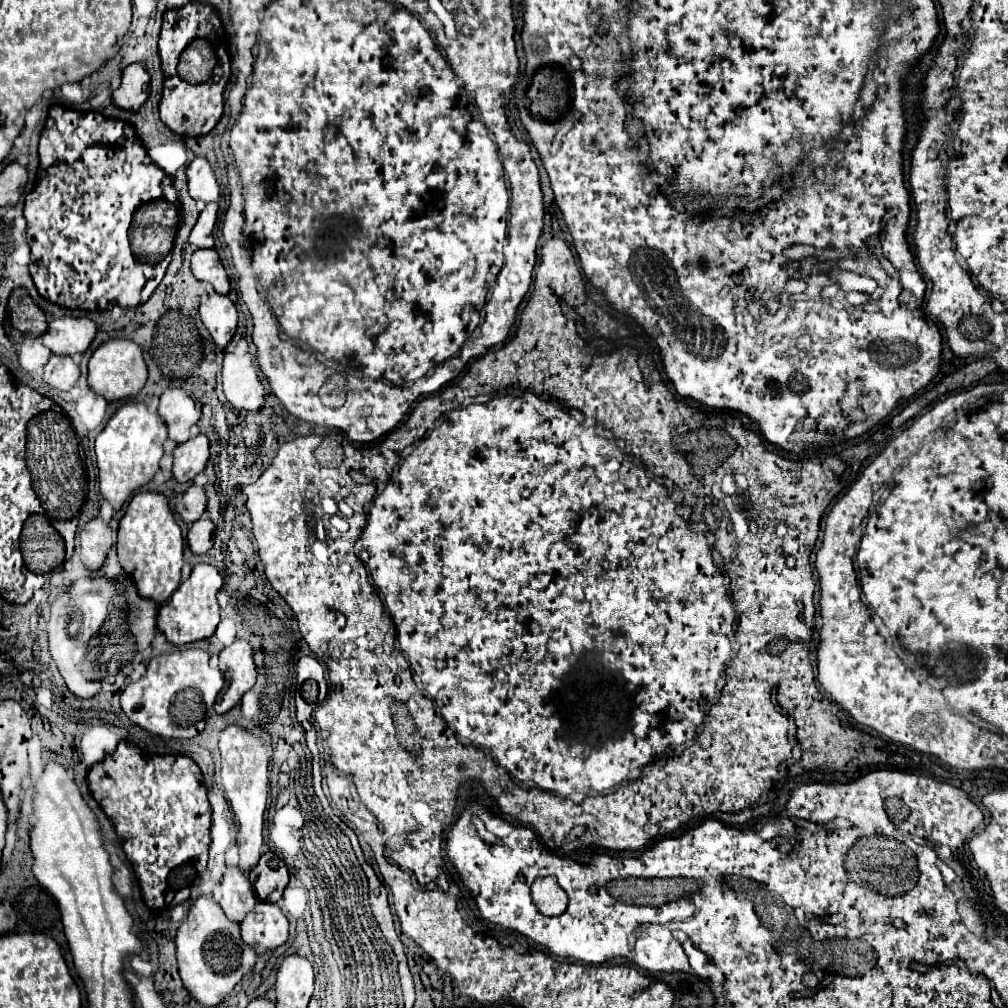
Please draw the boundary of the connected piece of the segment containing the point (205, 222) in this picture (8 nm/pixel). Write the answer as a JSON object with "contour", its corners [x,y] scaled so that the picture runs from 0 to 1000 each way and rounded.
{"contour":[[[216,200],[204,202],[204,206],[198,210],[198,216],[188,232],[188,242],[192,246],[210,246],[212,244],[210,228],[214,222],[214,212],[216,212]]]}

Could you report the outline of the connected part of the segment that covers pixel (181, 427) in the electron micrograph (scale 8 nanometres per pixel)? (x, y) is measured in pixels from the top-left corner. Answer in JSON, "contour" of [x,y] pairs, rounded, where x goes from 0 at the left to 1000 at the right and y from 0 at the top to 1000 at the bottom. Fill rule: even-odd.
{"contour":[[[181,385],[165,387],[159,393],[157,411],[167,423],[167,435],[173,438],[185,438],[188,435],[188,425],[196,419],[200,411],[200,401]]]}

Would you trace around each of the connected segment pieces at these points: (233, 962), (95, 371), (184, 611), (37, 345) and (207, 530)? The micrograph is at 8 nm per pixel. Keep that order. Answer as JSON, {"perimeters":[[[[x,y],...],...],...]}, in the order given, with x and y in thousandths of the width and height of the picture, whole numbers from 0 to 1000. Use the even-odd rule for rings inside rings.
{"perimeters":[[[[198,889],[188,899],[188,905],[175,925],[177,960],[183,980],[192,992],[202,998],[214,998],[232,984],[238,972],[252,962],[254,944],[242,937],[238,929],[238,917],[226,913],[222,903],[210,889]]],[[[113,335],[95,345],[87,359],[87,381],[93,389],[101,391],[105,397],[119,397],[133,393],[141,387],[145,379],[145,361],[141,357],[141,347],[131,337]]],[[[194,560],[187,575],[181,575],[175,587],[157,603],[157,623],[165,629],[167,637],[179,641],[187,637],[194,637],[212,629],[218,617],[218,601],[216,601],[216,587],[220,585],[222,571],[210,560]]],[[[28,334],[17,345],[19,361],[26,369],[40,367],[48,355],[50,347],[42,341],[41,334]]],[[[198,514],[187,526],[187,542],[192,550],[204,550],[212,540],[212,520],[208,514]]]]}

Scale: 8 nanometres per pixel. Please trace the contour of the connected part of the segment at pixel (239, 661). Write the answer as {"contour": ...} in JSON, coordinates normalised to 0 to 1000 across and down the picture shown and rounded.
{"contour":[[[232,635],[218,647],[218,663],[224,671],[224,677],[218,690],[214,692],[212,706],[222,708],[232,702],[242,687],[246,687],[254,677],[252,645],[244,635]]]}

